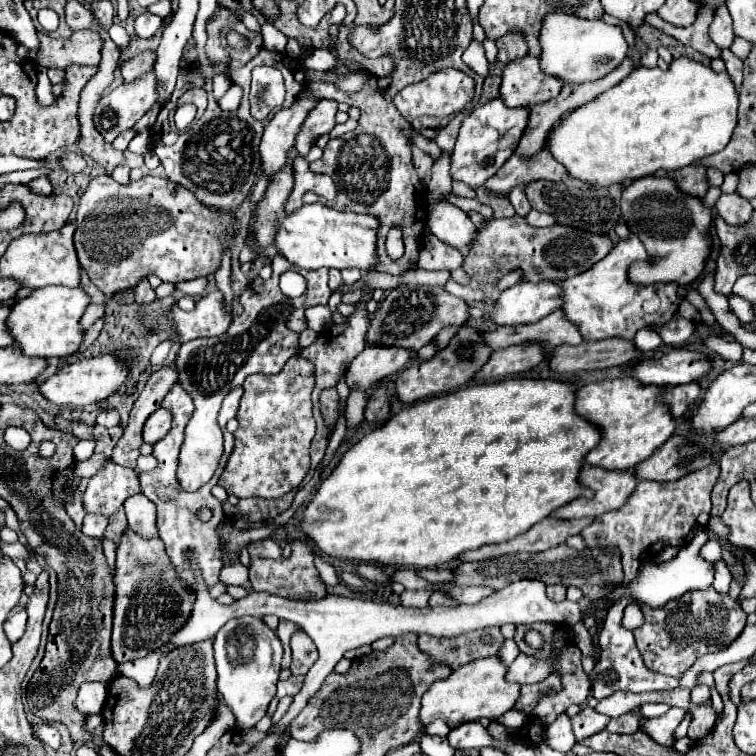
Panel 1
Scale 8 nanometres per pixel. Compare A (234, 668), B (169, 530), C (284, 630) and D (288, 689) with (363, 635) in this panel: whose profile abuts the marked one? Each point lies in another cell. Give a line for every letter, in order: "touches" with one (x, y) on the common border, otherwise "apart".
A: touches (237, 617)
B: touches (202, 573)
C: touches (290, 621)
D: touches (301, 686)

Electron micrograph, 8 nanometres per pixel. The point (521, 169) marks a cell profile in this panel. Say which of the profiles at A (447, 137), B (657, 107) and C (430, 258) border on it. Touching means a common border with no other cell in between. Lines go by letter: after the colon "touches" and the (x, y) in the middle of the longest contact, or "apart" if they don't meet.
A: apart
B: touches (564, 167)
C: apart

